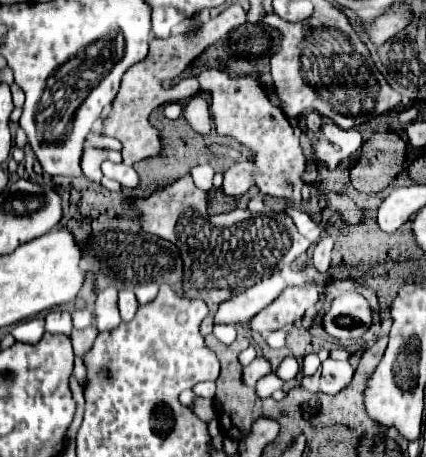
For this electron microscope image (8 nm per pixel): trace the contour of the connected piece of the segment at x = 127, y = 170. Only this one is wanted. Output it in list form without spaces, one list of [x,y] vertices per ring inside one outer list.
[[[109,160],[103,162],[103,174],[115,182],[119,182],[121,186],[127,186],[127,188],[135,188],[139,184],[139,176],[137,172],[133,170],[133,166],[125,166],[125,164],[113,164]]]

